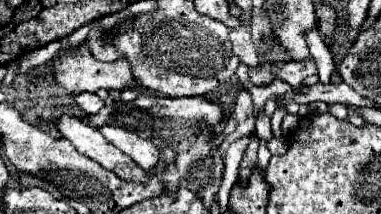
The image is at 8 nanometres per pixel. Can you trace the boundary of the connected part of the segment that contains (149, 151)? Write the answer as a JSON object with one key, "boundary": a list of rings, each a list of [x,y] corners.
{"boundary":[[[104,124],[98,130],[110,144],[120,148],[126,156],[130,156],[142,170],[152,170],[158,164],[160,152],[152,142],[142,140],[132,132],[118,126],[110,126],[110,124]]]}

